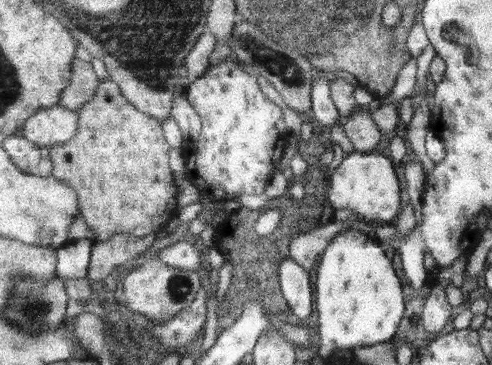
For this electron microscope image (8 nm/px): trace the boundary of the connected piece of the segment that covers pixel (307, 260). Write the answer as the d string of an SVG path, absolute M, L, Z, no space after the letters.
M364 220L359 221L332 221L326 226L321 226L315 229L312 229L310 232L300 234L298 238L292 240L292 246L290 246L289 255L295 260L298 261L307 271L312 270L318 262L318 256L322 256L323 252L327 249L327 246L332 242L332 239L342 231L346 229L360 229L363 233L366 233L368 236L371 236L373 239L376 239L380 244L383 245L383 242L379 240L378 235L375 233L375 230L366 223Z

